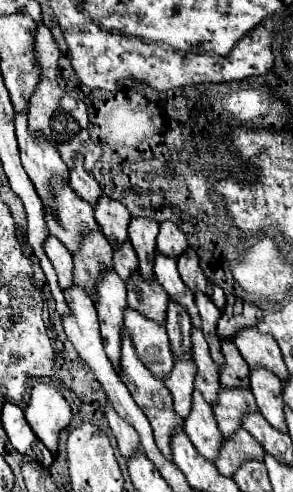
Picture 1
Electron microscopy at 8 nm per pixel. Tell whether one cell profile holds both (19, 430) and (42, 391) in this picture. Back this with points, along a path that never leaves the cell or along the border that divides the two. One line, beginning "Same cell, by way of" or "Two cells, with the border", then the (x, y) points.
Two cells, with the border (23, 410), (26, 421), (30, 425), (31, 430), (38, 436), (39, 442), (48, 447), (55, 456)

